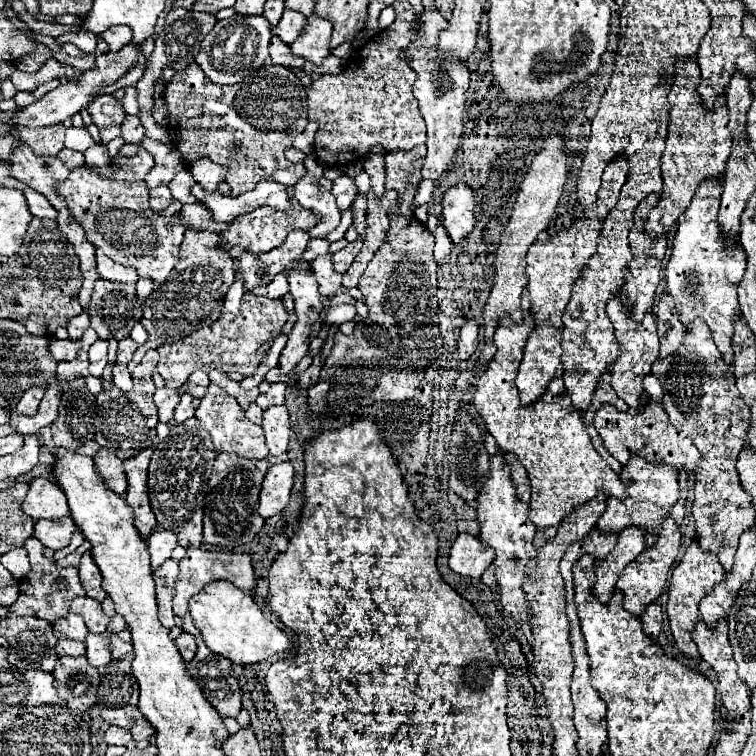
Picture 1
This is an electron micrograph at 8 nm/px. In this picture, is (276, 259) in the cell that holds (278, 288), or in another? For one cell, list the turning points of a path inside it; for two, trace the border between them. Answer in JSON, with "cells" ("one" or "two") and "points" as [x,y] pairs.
{"cells":"two","points":[[252,292],[256,287],[264,286],[268,283],[271,283],[280,273],[285,272]]}

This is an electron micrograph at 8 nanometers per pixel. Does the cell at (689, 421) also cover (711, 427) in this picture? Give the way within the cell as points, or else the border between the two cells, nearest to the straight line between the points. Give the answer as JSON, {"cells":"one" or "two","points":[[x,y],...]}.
{"cells":"one","points":[[700,422]]}

